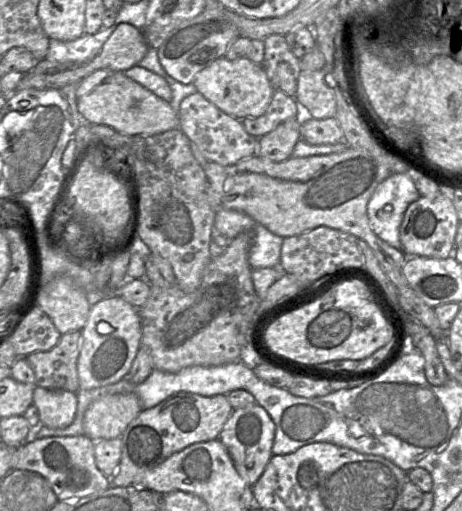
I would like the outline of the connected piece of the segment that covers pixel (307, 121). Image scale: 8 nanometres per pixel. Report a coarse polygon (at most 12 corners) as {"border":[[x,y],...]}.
{"border":[[302,117],[301,138],[312,145],[343,141],[334,117]]}

